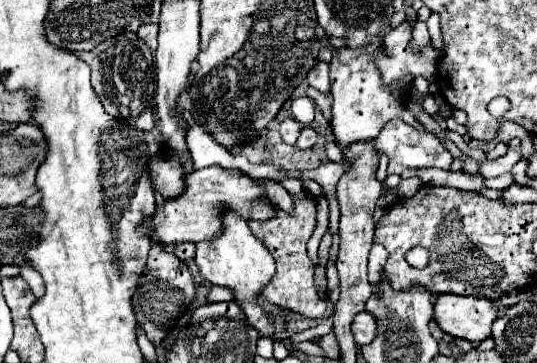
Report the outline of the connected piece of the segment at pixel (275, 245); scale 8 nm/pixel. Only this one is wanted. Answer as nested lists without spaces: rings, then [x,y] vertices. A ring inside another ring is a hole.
[[[306,193],[304,201],[294,203],[296,203],[294,215],[278,211],[278,215],[270,221],[248,221],[252,233],[266,245],[266,249],[272,253],[276,261],[276,275],[268,283],[268,289],[262,291],[262,297],[308,319],[318,319],[326,311],[328,297],[326,293],[322,295],[320,289],[314,285],[314,265],[310,263],[310,257],[306,253],[306,241],[310,239],[316,227],[316,201]]]

